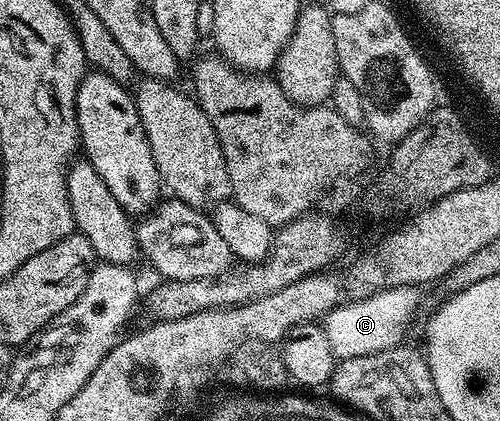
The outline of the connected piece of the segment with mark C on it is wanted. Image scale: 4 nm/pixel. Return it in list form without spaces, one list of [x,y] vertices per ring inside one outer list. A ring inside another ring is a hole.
[[[389,287],[371,295],[357,298],[357,301],[342,302],[331,310],[323,320],[323,326],[331,342],[334,358],[338,360],[371,356],[400,346],[404,335],[417,313],[419,299],[416,292],[407,287]]]

